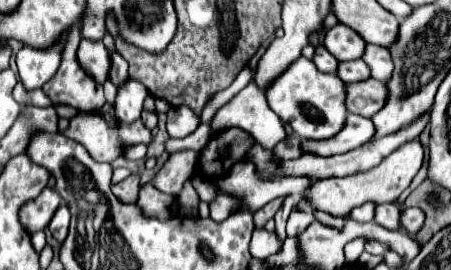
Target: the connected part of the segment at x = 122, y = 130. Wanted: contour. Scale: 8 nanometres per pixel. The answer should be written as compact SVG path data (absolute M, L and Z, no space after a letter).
M80 111L80 113L76 113L76 115L70 119L68 129L66 129L66 131L62 131L62 135L66 135L66 137L70 137L70 139L74 139L74 141L78 141L78 143L80 143L80 145L84 145L84 147L88 147L88 153L90 153L90 155L92 155L92 159L94 159L94 161L98 161L98 163L102 163L102 161L112 163L114 159L122 157L122 155L124 155L124 151L126 151L128 147L138 145L138 143L150 145L150 143L154 141L154 137L152 137L150 129L146 129L146 127L144 127L142 119L138 119L138 121L130 123L130 125L122 125L120 121L118 121L118 123L114 123L114 125L110 125L110 123L104 119L104 115L102 115L102 113L92 113L92 111Z

